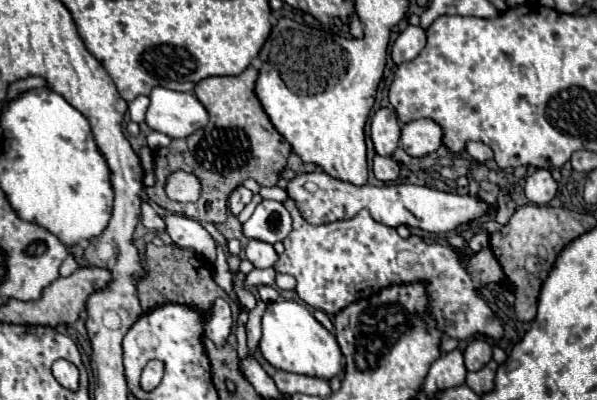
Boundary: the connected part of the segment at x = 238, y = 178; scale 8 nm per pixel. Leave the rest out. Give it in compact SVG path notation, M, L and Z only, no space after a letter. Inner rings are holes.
M249 66L237 76L213 76L205 78L195 86L195 96L209 112L209 124L203 130L197 130L193 136L171 140L167 148L157 150L157 186L147 188L149 198L175 214L183 214L197 220L207 220L213 224L225 222L227 218L227 198L229 194L245 180L253 178L263 186L275 186L279 174L283 172L287 158L291 154L291 144L275 130L269 116L265 114L257 94L255 82L259 78L257 68ZM171 172L191 172L199 178L201 196L193 202L175 202L167 196L165 184ZM205 202L209 202L209 212L205 212Z

